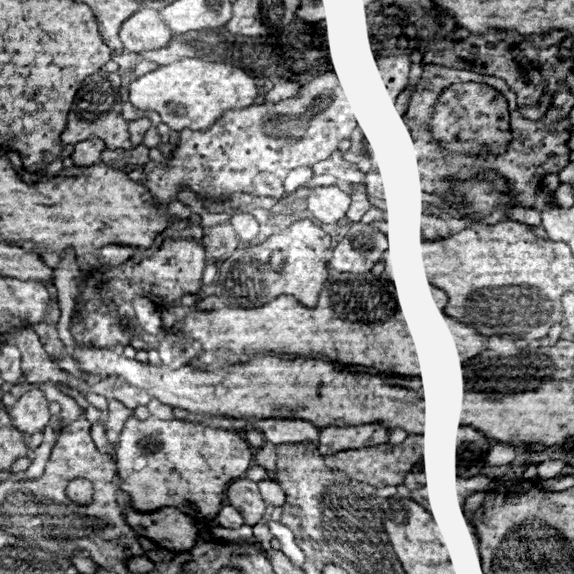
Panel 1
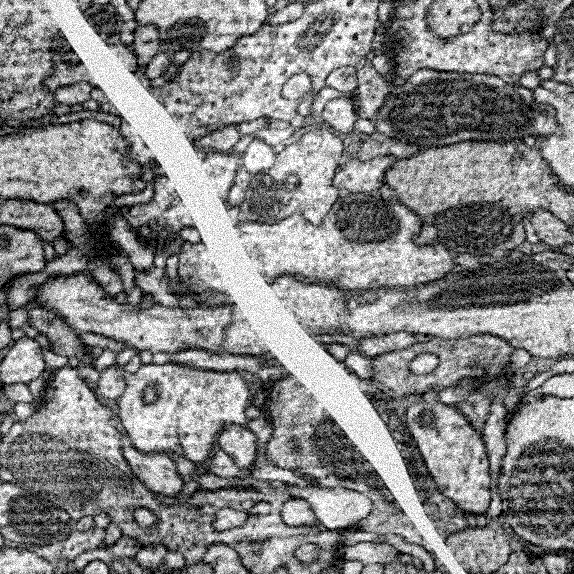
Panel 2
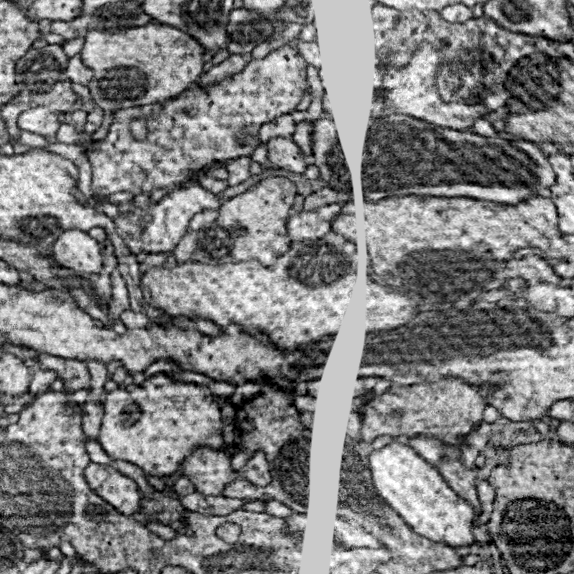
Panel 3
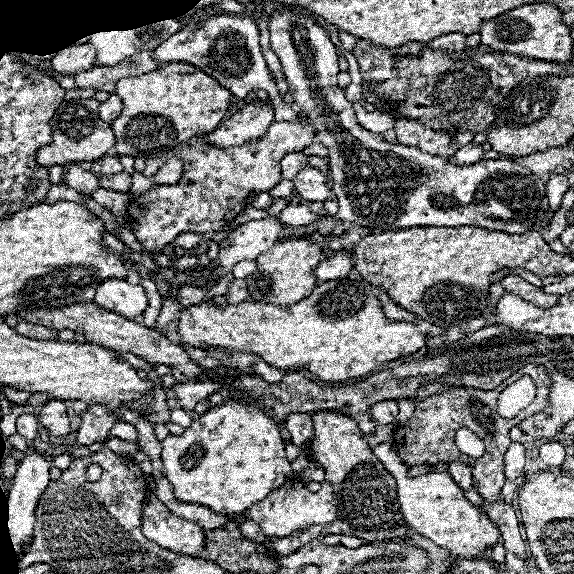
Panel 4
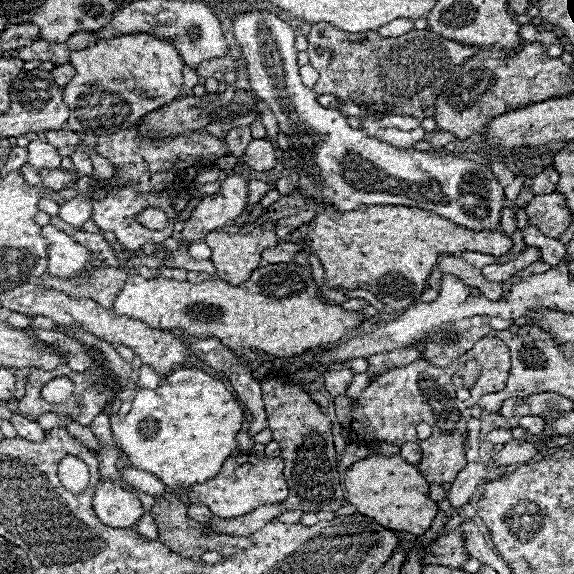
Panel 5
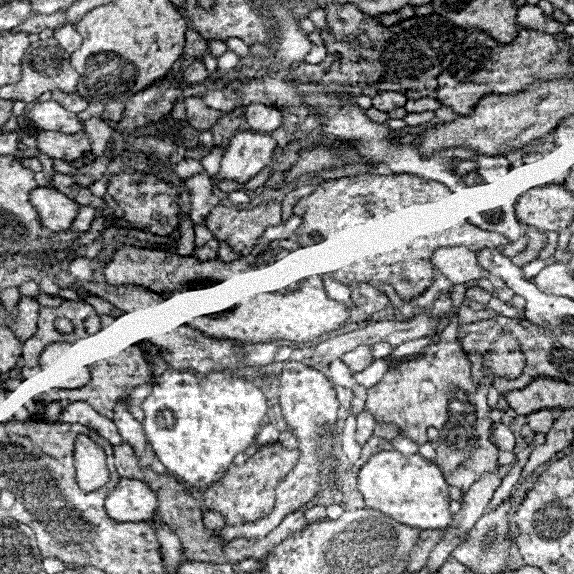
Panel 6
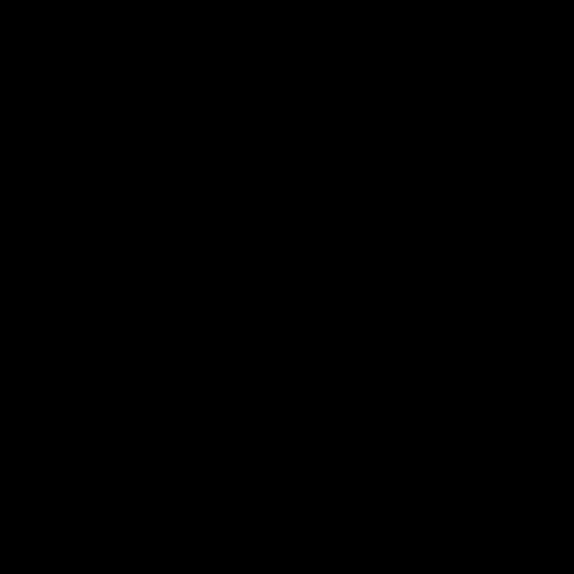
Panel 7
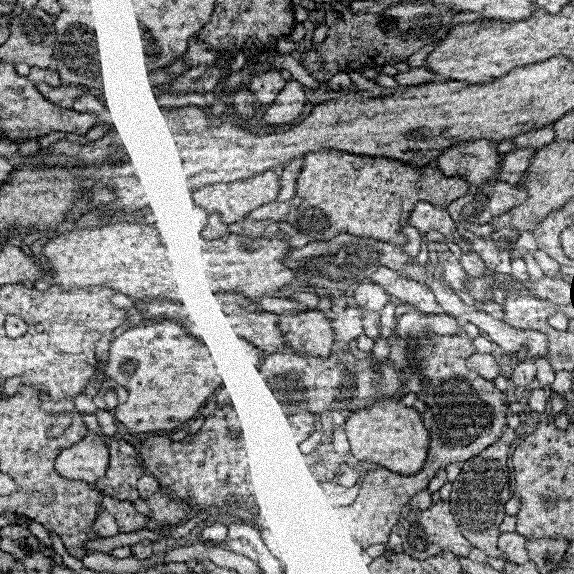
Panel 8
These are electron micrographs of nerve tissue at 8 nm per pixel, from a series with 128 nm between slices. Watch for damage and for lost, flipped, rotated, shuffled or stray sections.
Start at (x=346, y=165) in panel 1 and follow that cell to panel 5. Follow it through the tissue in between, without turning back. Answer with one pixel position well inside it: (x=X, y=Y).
(x=237, y=139)

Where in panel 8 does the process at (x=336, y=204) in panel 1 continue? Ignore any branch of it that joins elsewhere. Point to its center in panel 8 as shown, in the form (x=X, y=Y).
(x=267, y=88)

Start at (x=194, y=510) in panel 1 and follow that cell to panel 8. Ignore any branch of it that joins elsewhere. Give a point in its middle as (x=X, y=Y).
(x=169, y=376)

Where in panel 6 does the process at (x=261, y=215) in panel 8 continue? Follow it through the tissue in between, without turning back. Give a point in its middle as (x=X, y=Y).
(x=284, y=231)

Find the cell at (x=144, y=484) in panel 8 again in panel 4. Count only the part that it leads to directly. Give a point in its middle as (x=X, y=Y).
(x=251, y=531)

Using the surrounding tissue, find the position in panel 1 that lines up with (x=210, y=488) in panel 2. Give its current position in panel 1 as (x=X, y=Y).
(x=216, y=538)

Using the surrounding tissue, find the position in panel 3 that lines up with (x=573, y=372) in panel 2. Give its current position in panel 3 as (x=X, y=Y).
(x=536, y=431)

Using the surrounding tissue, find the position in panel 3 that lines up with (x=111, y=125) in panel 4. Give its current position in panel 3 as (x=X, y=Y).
(x=77, y=74)

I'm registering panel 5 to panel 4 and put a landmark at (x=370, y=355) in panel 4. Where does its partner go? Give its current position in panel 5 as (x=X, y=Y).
(x=324, y=336)

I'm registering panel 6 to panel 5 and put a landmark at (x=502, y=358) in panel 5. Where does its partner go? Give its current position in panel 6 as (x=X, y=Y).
(x=518, y=353)

